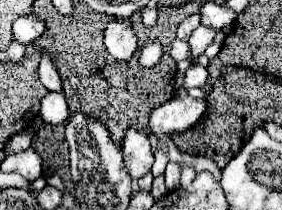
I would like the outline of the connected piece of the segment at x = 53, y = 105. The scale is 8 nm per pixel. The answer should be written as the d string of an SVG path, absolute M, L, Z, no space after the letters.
M49 92L43 100L41 100L41 112L39 116L49 122L49 124L61 124L69 118L69 108L65 102L63 92Z

